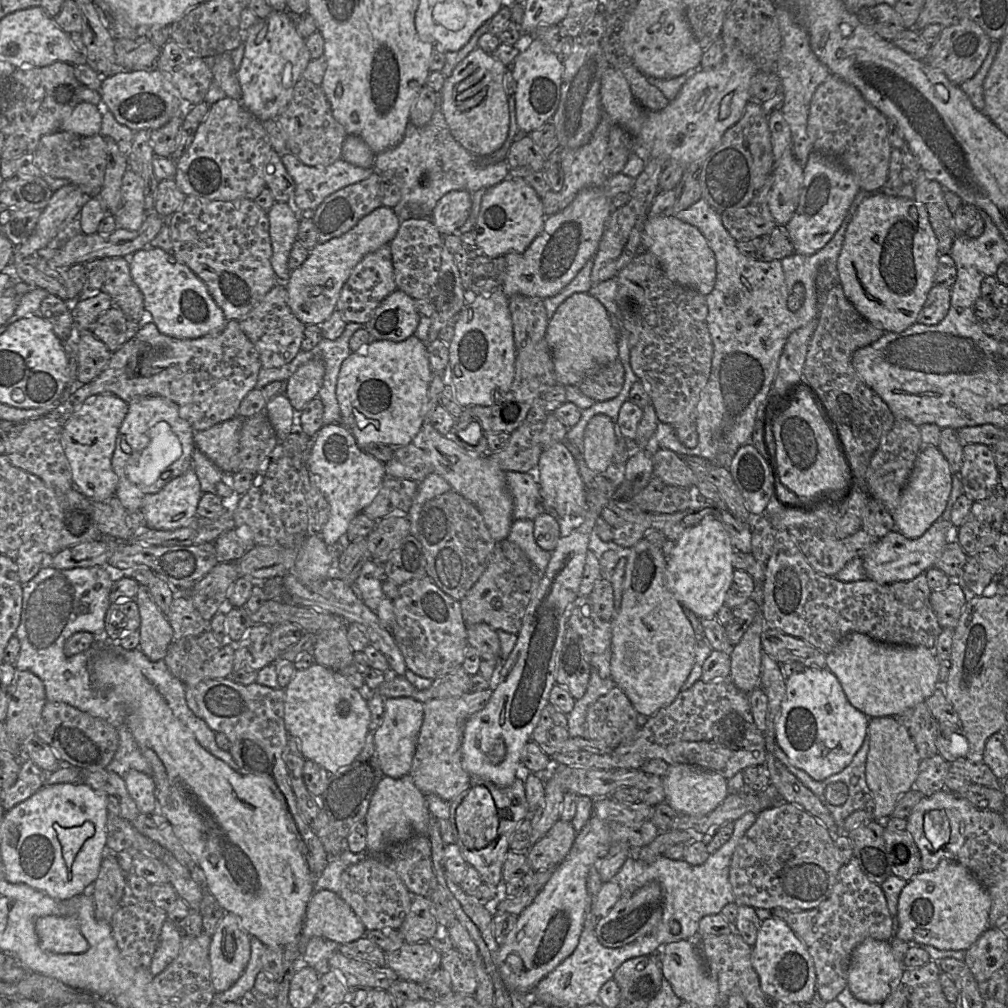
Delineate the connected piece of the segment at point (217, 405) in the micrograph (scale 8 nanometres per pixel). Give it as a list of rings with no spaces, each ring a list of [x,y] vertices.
[[[228,320],[224,328],[216,334],[195,339],[167,336],[157,329],[154,322],[144,321],[133,337],[111,353],[103,371],[79,389],[80,393],[87,393],[87,397],[112,393],[128,404],[149,396],[164,397],[178,406],[179,416],[188,421],[196,432],[235,417],[243,398],[255,389],[261,368],[260,357],[254,345],[241,330],[237,320]]]

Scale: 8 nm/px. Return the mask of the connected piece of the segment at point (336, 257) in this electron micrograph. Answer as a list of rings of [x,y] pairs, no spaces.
[[[380,206],[364,216],[348,232],[318,243],[300,267],[290,272],[285,282],[288,305],[303,324],[320,326],[336,310],[341,289],[353,268],[366,256],[390,242],[396,236],[400,220],[394,210]]]

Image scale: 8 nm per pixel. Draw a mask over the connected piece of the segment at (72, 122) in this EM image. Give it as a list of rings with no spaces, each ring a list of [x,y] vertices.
[[[80,101],[72,113],[61,123],[62,130],[81,136],[100,134],[102,127],[102,113],[97,105]]]

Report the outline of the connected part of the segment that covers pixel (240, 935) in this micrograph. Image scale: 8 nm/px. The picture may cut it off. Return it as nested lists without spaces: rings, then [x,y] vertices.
[[[230,913],[220,920],[209,947],[211,981],[215,993],[228,990],[242,975],[250,958],[250,935]]]

